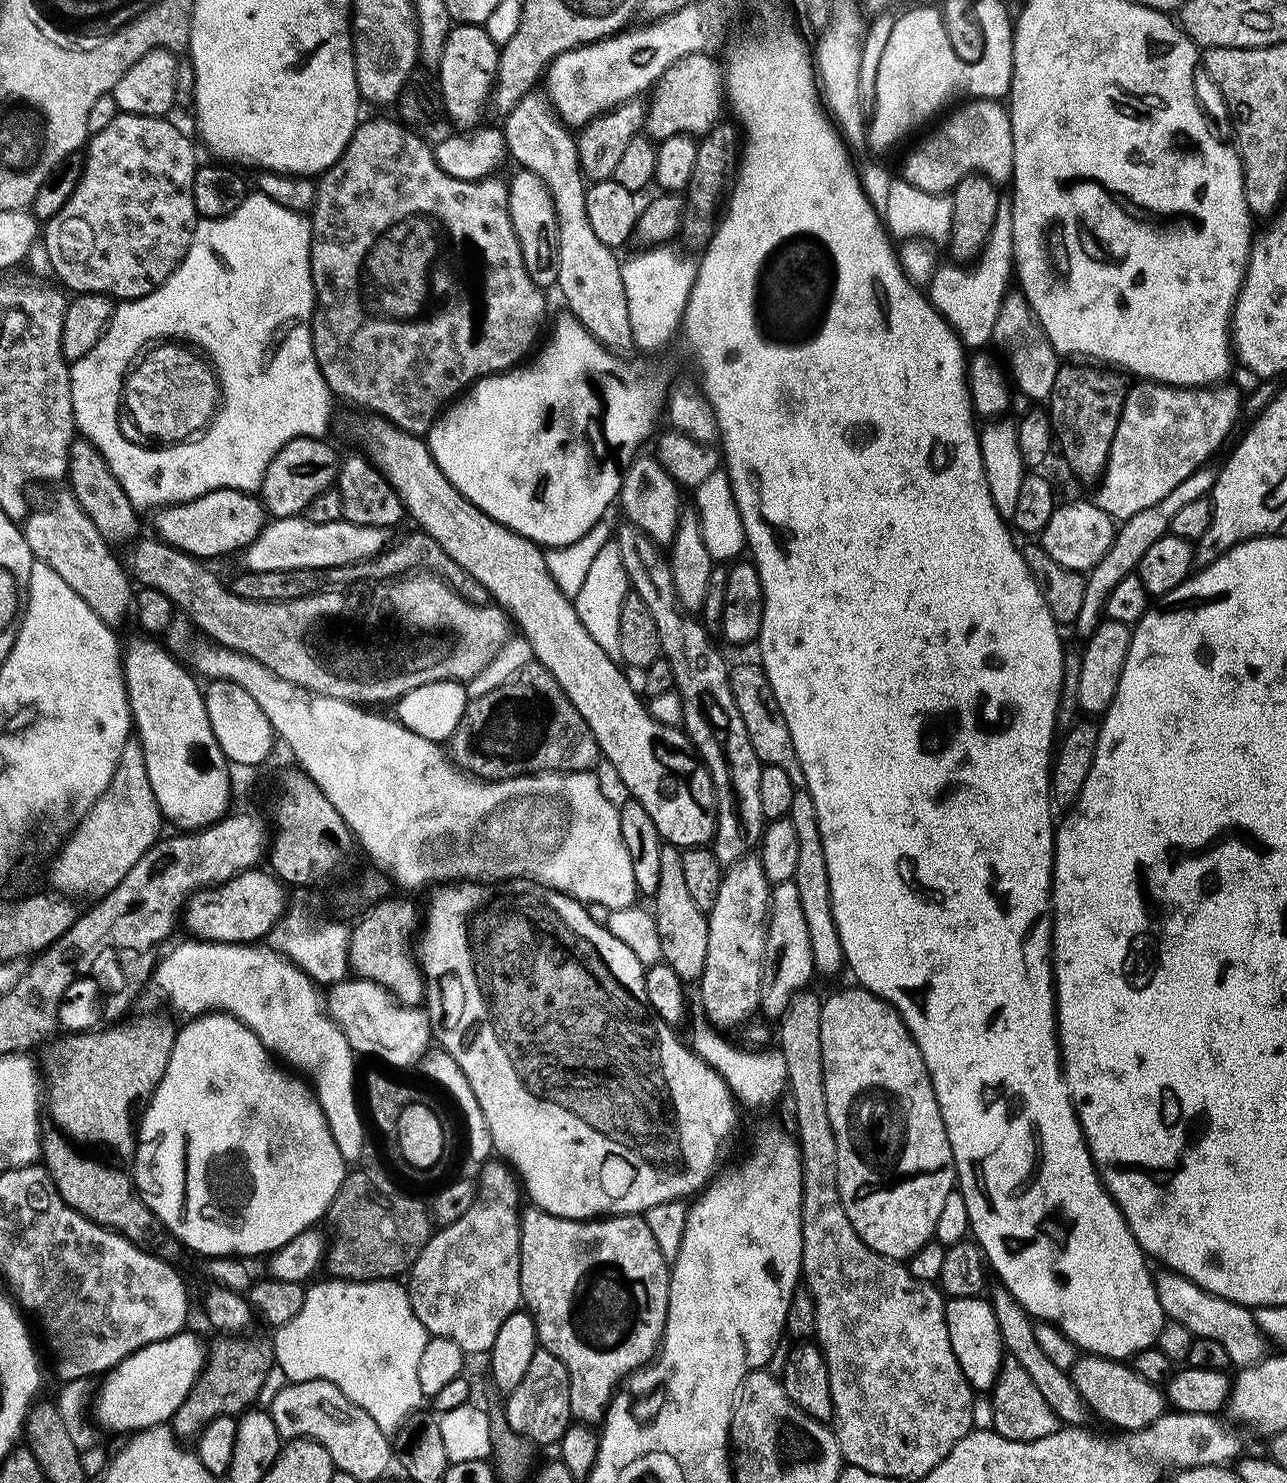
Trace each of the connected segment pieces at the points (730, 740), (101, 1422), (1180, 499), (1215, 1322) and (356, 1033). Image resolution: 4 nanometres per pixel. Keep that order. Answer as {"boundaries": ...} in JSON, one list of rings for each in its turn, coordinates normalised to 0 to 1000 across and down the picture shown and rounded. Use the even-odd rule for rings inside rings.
{"boundaries":[[[[489,352],[483,353],[479,355],[479,366],[481,368],[481,373],[483,374],[484,384],[487,386],[489,394],[492,400],[502,407],[511,423],[514,442],[521,448],[524,465],[529,468],[531,473],[530,492],[539,502],[544,512],[549,517],[552,527],[555,527],[556,558],[556,565],[552,570],[553,575],[560,581],[563,579],[580,577],[581,572],[572,549],[571,538],[573,539],[573,548],[577,551],[577,556],[580,558],[580,565],[583,568],[588,568],[595,558],[591,540],[591,525],[594,516],[589,511],[585,501],[583,500],[580,488],[573,479],[572,469],[567,465],[566,456],[567,449],[555,436],[554,430],[546,420],[542,416],[534,415],[527,409],[522,383],[520,378],[511,374],[512,367]],[[550,485],[563,491],[564,508]]],[[[144,897],[137,901],[114,906],[99,914],[77,931],[78,933],[76,933],[73,941],[73,958],[78,964],[81,962],[87,966],[105,967],[111,963],[133,958],[138,948],[141,948],[152,934],[160,919],[160,906],[154,902],[148,901],[148,898]]],[[[940,314],[932,316],[924,322],[919,323],[905,336],[897,341],[892,341],[890,344],[886,344],[878,350],[873,351],[866,363],[858,376],[848,384],[844,388],[841,405],[841,411],[838,412],[838,417],[834,419],[834,423],[841,432],[845,432],[848,429],[850,425],[856,419],[859,406],[862,401],[867,396],[868,394],[878,386],[880,386],[892,372],[892,370],[904,361],[908,359],[912,347],[915,347],[922,339],[936,336],[942,331],[942,328],[945,324],[946,318]]],[[[910,856],[899,857],[897,862],[900,878],[905,888],[922,894],[922,897],[925,897],[927,902],[943,902],[943,905],[949,905],[953,913],[956,913],[956,918],[961,923],[972,922],[974,920],[983,916],[984,902],[976,893],[974,883],[940,873],[930,867],[928,864]]],[[[270,659],[257,664],[253,669],[256,686],[267,695],[267,699],[276,710],[295,712],[306,719],[326,717],[335,707],[337,693],[327,679],[314,678],[293,663]]]]}

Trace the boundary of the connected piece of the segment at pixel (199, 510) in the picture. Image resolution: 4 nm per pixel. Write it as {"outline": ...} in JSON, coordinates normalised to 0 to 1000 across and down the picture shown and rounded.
{"outline":[[[170,329],[145,339],[127,341],[120,346],[120,361],[153,377],[164,378],[193,369],[207,353],[201,335],[181,329]]]}

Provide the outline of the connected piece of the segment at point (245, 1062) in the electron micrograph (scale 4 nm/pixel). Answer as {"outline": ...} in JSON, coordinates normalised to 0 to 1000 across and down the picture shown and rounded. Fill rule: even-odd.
{"outline":[[[162,682],[147,687],[144,690],[146,691],[138,695],[129,724],[126,724],[126,730],[107,755],[108,771],[104,780],[105,803],[108,804],[113,814],[127,825],[128,828],[134,833],[139,835],[144,842],[150,842],[151,844],[162,847],[161,848],[193,848],[193,847],[202,847],[204,844],[206,846],[215,844],[217,842],[222,840],[222,837],[225,837],[225,835],[240,830],[245,826],[242,825],[245,823],[253,822],[260,805],[263,805],[263,800],[266,800],[267,796],[269,783],[266,781],[266,778],[263,778],[260,765],[256,765],[255,755],[250,751],[250,746],[246,742],[245,736],[232,725],[218,719],[204,703],[186,687],[180,684]],[[137,809],[143,809],[143,813],[138,817]]]}

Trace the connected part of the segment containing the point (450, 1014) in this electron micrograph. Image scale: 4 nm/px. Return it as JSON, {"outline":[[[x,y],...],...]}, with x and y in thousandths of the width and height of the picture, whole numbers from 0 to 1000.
{"outline":[[[409,592],[402,593],[397,597],[392,598],[395,599],[389,604],[382,604],[379,601],[375,602],[374,604],[367,604],[367,601],[364,599],[366,598],[363,595],[357,595],[354,597],[345,597],[341,600],[336,601],[339,602],[333,607],[333,618],[329,620],[329,629],[326,631],[325,649],[327,655],[329,656],[330,661],[336,663],[336,661],[342,666],[342,682],[345,686],[342,688],[342,693],[340,690],[341,706],[344,709],[348,709],[350,713],[353,713],[353,716],[356,716],[359,724],[362,724],[362,730],[365,730],[365,735],[368,735],[368,740],[371,740],[371,746],[375,746],[375,751],[378,754],[378,759],[381,762],[383,775],[386,777],[389,777],[392,780],[389,780],[399,788],[400,792],[406,796],[406,801],[409,804],[409,808],[411,806],[413,808],[411,810],[416,814],[431,820],[436,820],[441,823],[458,823],[474,820],[500,819],[507,813],[511,813],[512,811],[521,811],[521,809],[531,809],[532,808],[540,807],[542,805],[546,804],[554,794],[557,792],[558,788],[556,788],[556,784],[559,782],[559,773],[562,773],[563,768],[572,761],[572,747],[573,748],[573,742],[569,738],[565,730],[562,728],[559,724],[552,720],[549,716],[544,715],[531,701],[528,702],[522,697],[524,696],[523,691],[514,688],[512,684],[508,681],[508,678],[505,678],[505,673],[502,670],[502,662],[500,661],[502,651],[493,645],[493,641],[490,641],[490,639],[486,638],[486,636],[482,635],[466,620],[463,621],[457,616],[459,614],[451,608],[447,607],[445,604],[441,604],[438,601],[423,599],[423,597],[416,595]]]}

